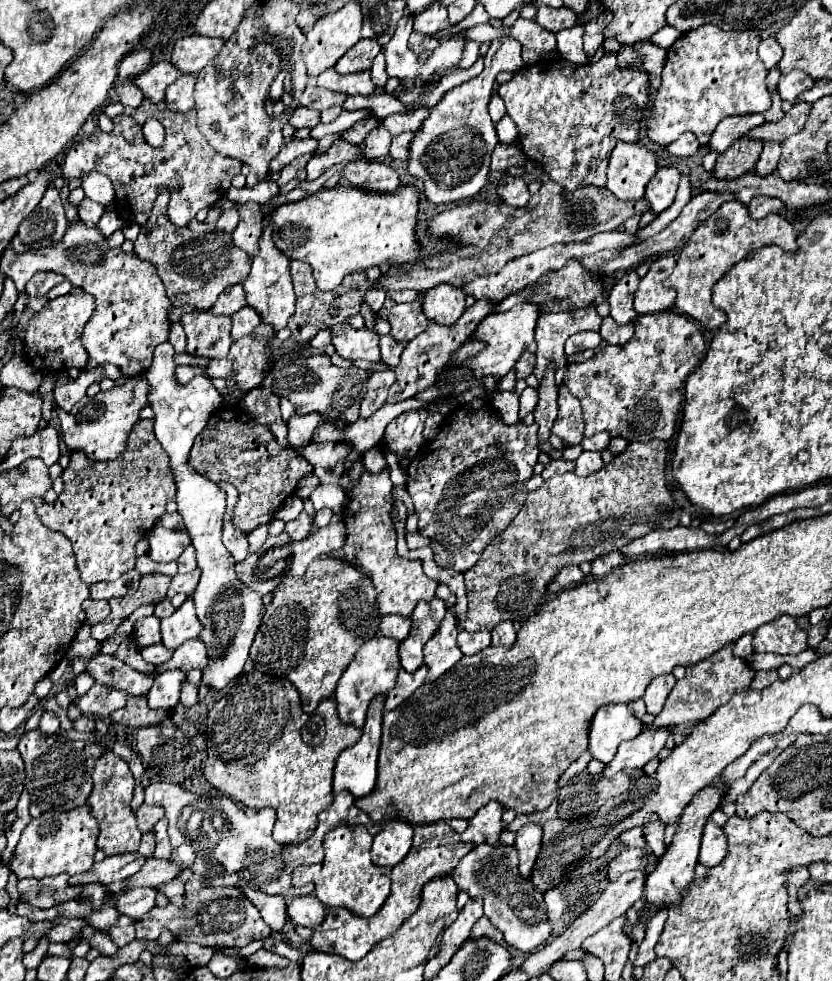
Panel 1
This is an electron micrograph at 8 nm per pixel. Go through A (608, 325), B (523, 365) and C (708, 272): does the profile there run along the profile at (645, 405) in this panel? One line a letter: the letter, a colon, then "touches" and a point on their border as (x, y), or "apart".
A: touches (627, 340)
B: apart
C: touches (689, 317)

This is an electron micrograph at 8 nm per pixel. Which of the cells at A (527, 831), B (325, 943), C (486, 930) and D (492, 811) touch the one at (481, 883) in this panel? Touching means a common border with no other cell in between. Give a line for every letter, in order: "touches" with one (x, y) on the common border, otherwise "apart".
A: touches (518, 864)
B: touches (460, 859)
C: touches (494, 925)
D: touches (487, 843)

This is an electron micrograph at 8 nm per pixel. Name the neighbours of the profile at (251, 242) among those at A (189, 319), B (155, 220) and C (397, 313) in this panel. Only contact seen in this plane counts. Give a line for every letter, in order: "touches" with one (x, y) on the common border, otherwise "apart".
A: apart
B: touches (239, 247)
C: apart

